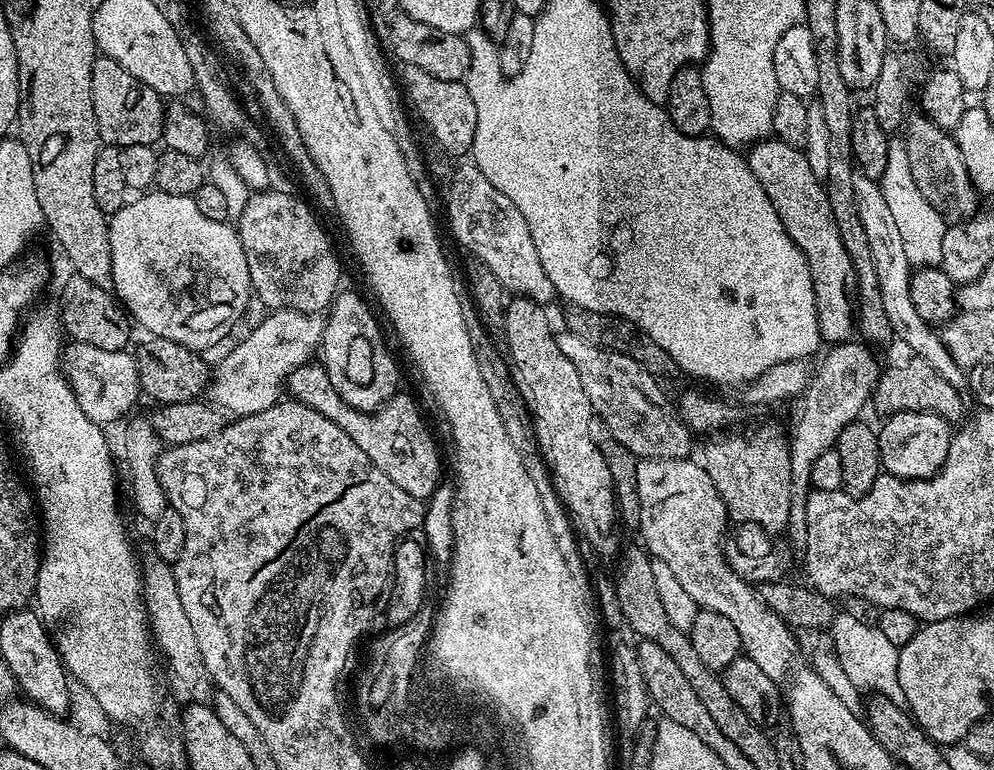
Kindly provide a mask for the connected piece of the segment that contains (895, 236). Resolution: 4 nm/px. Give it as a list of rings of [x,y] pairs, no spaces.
[[[857,171],[854,178],[854,199],[862,226],[866,226],[866,242],[870,245],[870,255],[874,257],[874,270],[878,270],[878,290],[882,290],[882,306],[886,310],[886,318],[890,318],[895,339],[900,339],[912,351],[909,353],[913,357],[934,366],[934,370],[938,370],[938,374],[942,374],[942,378],[946,378],[950,386],[963,389],[966,384],[965,369],[954,362],[941,333],[924,321],[922,314],[918,314],[918,309],[914,306],[914,298],[910,298],[914,266],[906,258],[902,234],[898,231],[898,218],[894,218],[894,210],[890,210],[886,194],[882,194],[877,181],[866,178],[866,174]]]

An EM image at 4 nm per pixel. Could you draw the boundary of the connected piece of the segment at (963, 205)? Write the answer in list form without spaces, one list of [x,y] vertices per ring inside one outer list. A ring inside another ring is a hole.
[[[923,114],[913,115],[907,121],[906,132],[907,128],[908,136],[906,135],[904,145],[910,158],[910,172],[914,174],[914,182],[918,190],[922,190],[926,202],[930,202],[938,211],[943,212],[945,217],[956,222],[977,215],[978,188],[968,174],[968,167],[955,135],[938,127]]]

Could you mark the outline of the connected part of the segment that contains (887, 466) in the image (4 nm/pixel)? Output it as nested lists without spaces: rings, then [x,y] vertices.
[[[893,412],[878,428],[880,467],[900,480],[928,480],[944,467],[954,428],[933,412]]]

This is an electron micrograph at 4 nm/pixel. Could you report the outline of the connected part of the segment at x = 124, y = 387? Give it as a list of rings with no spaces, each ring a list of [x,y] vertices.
[[[71,341],[65,345],[61,355],[61,369],[72,388],[72,392],[79,400],[79,406],[83,413],[95,424],[108,426],[108,423],[116,421],[128,413],[140,399],[142,389],[140,387],[140,368],[137,359],[129,355],[125,349],[118,351],[99,349],[98,346],[87,345]]]

